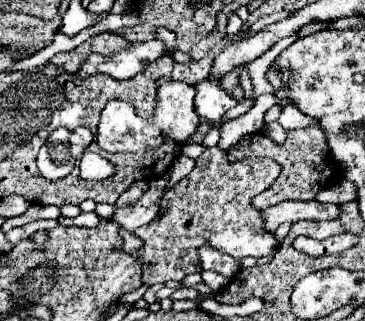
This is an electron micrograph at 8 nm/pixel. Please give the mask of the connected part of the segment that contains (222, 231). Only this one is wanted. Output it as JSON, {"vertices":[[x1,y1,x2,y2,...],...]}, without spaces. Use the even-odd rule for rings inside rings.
{"vertices":[[219,146,207,148,195,160,195,168,163,196,157,218,133,232,143,240,143,246,131,252,135,260,141,260,143,284,151,286,171,280,181,282,187,274,203,272,197,256,201,246,211,246,233,258,259,258,271,254,277,246,275,234,263,230,261,214,253,208,251,198,267,190,279,172,281,166,271,158,227,162,225,150]]}

